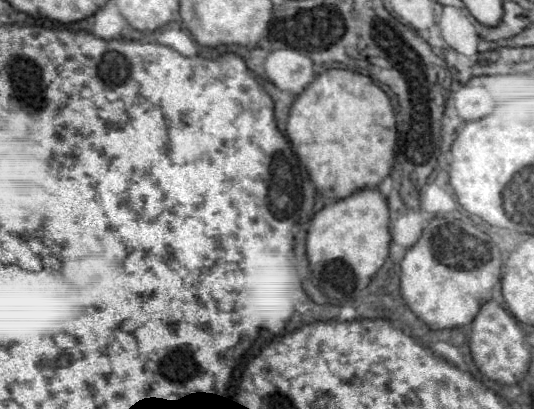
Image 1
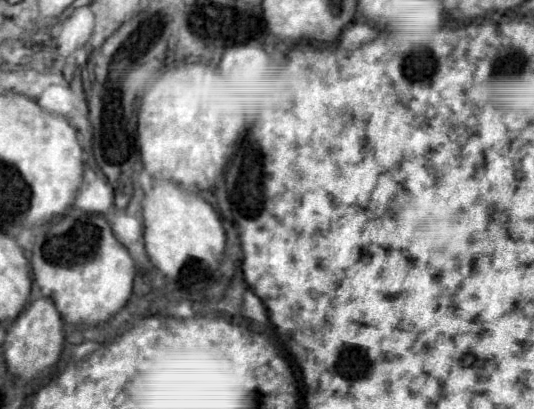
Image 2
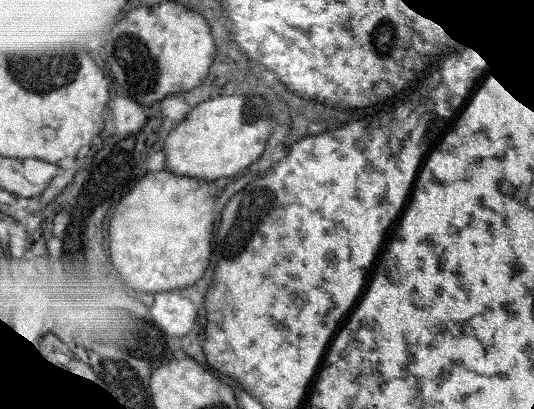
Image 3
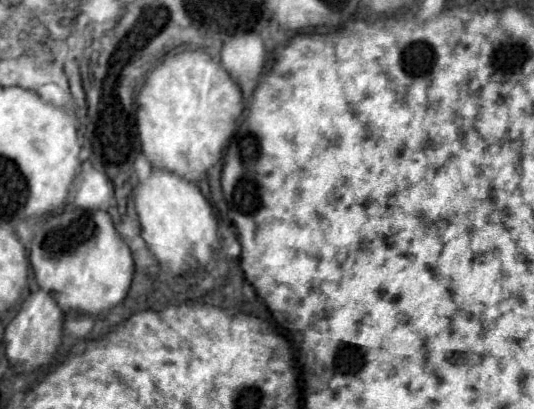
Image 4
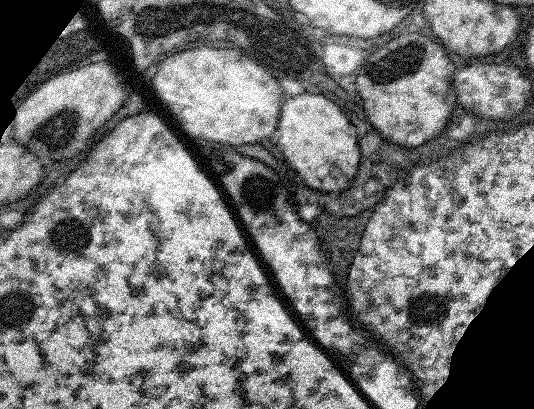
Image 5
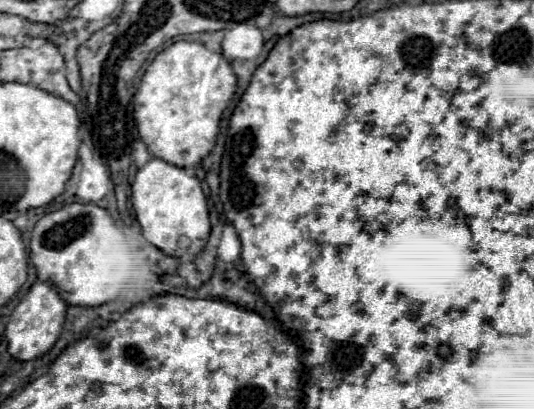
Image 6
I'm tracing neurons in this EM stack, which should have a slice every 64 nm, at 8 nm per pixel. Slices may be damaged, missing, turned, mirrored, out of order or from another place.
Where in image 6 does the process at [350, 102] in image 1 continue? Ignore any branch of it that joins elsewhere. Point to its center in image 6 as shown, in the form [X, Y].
[177, 107]

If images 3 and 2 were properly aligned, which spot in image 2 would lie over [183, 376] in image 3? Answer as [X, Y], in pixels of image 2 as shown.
[288, 15]

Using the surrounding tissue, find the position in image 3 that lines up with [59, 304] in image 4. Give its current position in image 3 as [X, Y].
[163, 6]

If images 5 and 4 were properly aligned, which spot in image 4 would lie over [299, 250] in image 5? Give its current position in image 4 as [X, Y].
[265, 263]

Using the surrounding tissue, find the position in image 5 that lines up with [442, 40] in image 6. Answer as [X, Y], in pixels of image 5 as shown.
[43, 246]

